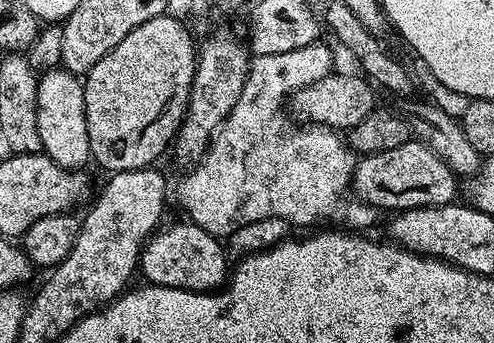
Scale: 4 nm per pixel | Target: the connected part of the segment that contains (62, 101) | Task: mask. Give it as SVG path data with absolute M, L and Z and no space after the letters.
M58 68L48 70L38 77L36 96L36 116L38 117L39 136L42 151L48 155L53 162L61 167L72 170L82 169L85 162L89 162L90 140L87 136L85 89L84 83L78 75L70 73L69 70Z

